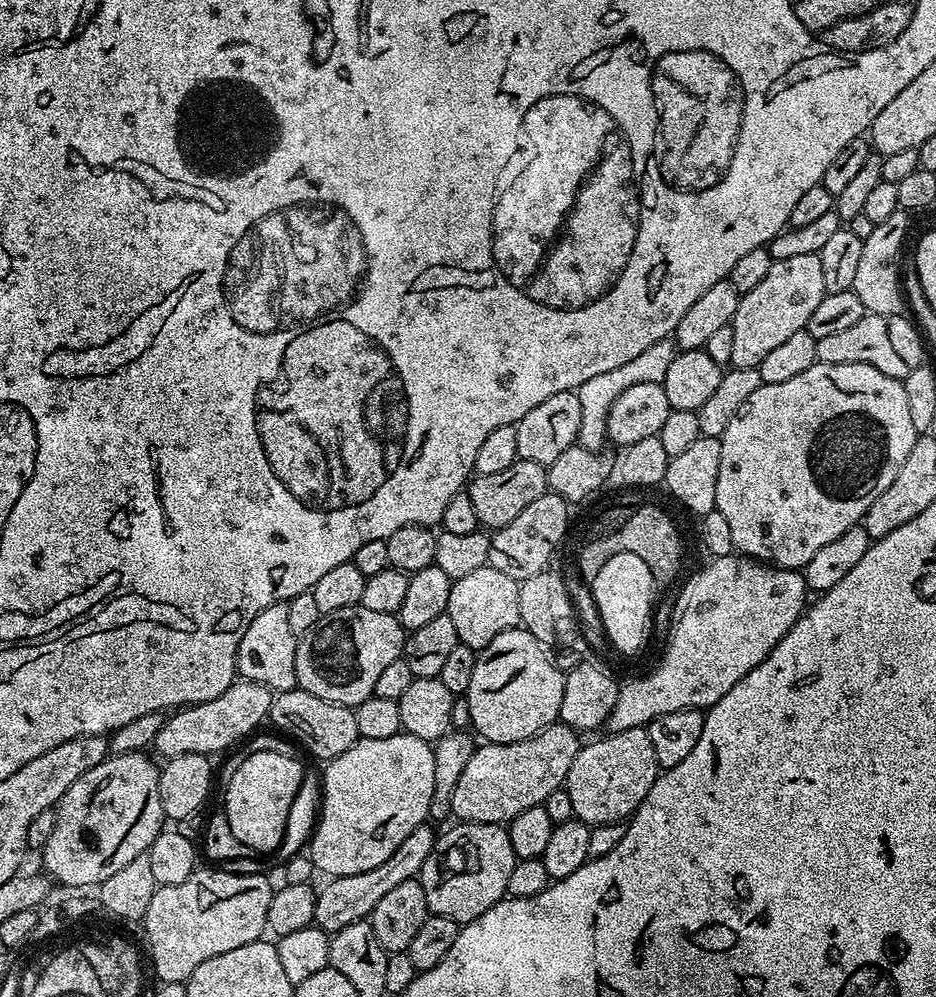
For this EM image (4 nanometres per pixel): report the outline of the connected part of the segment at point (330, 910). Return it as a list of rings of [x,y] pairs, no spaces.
[[[425,822],[417,826],[408,837],[382,862],[382,866],[374,866],[374,870],[366,870],[363,874],[350,874],[349,876],[337,876],[327,881],[324,889],[316,892],[316,905],[312,918],[315,927],[326,933],[334,933],[342,930],[342,926],[348,926],[350,922],[358,922],[371,917],[374,906],[379,899],[389,890],[394,890],[398,882],[406,882],[419,877],[422,870],[422,862],[430,858],[432,847],[436,845],[437,829],[431,828],[431,823]]]

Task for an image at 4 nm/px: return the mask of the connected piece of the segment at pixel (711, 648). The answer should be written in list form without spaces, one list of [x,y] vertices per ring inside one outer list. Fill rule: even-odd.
[[[743,554],[717,556],[708,563],[712,564],[706,565],[701,572],[694,573],[684,585],[682,585],[683,583],[679,585],[679,588],[681,587],[680,593],[677,594],[676,605],[672,608],[672,629],[668,632],[668,645],[664,648],[664,657],[661,658],[660,665],[653,672],[648,672],[645,676],[630,681],[629,684],[627,682],[621,683],[618,700],[614,702],[614,708],[608,715],[606,723],[608,732],[642,728],[654,718],[658,718],[658,714],[672,714],[674,710],[686,710],[687,708],[707,710],[711,708],[714,702],[718,702],[718,698],[722,698],[722,694],[726,694],[726,690],[730,690],[730,686],[734,686],[734,682],[738,682],[746,674],[750,674],[750,670],[754,670],[754,666],[758,666],[758,662],[765,660],[770,654],[770,650],[774,650],[774,646],[790,630],[792,623],[805,611],[804,592],[806,593],[806,585],[803,575],[799,571],[790,568],[778,568],[759,560],[753,560]]]

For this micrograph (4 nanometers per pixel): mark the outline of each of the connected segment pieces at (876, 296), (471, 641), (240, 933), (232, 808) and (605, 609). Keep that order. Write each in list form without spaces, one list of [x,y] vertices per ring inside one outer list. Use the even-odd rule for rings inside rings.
[[[897,210],[886,218],[886,222],[874,224],[870,236],[862,246],[862,255],[858,261],[858,270],[854,273],[851,291],[858,294],[865,313],[898,316],[905,311],[906,297],[902,287],[902,263],[900,251],[904,248],[904,239],[908,236],[909,213]]]
[[[491,566],[473,570],[466,574],[466,578],[453,580],[446,615],[450,622],[454,622],[460,643],[479,650],[486,647],[498,634],[517,627],[520,624],[519,589],[519,583],[510,578],[510,574],[502,574],[502,570]]]
[[[197,867],[186,882],[157,887],[154,898],[150,898],[142,927],[148,939],[148,952],[152,955],[152,968],[156,971],[157,981],[187,981],[202,962],[218,954],[226,954],[226,950],[238,950],[238,946],[246,946],[265,935],[268,926],[266,910],[270,908],[274,884],[264,876],[251,876],[248,872],[219,872],[216,869],[219,867],[208,867],[212,868]]]
[[[249,752],[232,772],[224,792],[222,811],[234,830],[234,838],[255,852],[275,853],[280,847],[290,806],[298,794],[306,768],[287,752]]]
[[[614,554],[590,581],[590,588],[609,642],[620,652],[638,651],[648,636],[648,619],[652,616],[654,585],[646,562],[638,554]]]

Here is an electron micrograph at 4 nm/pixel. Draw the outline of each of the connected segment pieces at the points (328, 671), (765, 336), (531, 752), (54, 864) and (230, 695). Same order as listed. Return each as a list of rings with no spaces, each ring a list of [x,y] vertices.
[[[360,604],[323,613],[318,622],[314,622],[314,626],[297,639],[296,683],[310,694],[318,694],[318,698],[326,698],[335,704],[358,705],[372,695],[374,682],[382,675],[382,669],[403,657],[405,639],[406,629],[401,626],[400,617],[396,614],[378,614]]]
[[[819,252],[773,260],[770,270],[766,270],[766,278],[762,278],[754,290],[743,293],[738,302],[738,310],[731,322],[734,330],[731,367],[759,368],[762,358],[766,358],[770,350],[775,350],[798,330],[808,327],[810,314],[814,314],[824,295],[826,281],[822,278]]]
[[[559,722],[547,724],[522,742],[481,743],[458,776],[450,810],[457,821],[465,824],[504,824],[513,820],[522,810],[543,804],[554,790],[565,787],[568,771],[581,747],[576,729]]]
[[[144,752],[109,755],[98,766],[86,770],[86,774],[82,774],[82,778],[78,778],[78,782],[74,782],[70,790],[66,790],[66,794],[54,809],[56,821],[42,849],[45,868],[43,871],[53,881],[56,879],[58,883],[72,888],[68,890],[88,890],[91,884],[92,887],[99,886],[120,867],[127,866],[129,862],[134,862],[134,858],[145,855],[154,838],[162,830],[163,824],[160,823],[165,823],[166,820],[162,802],[156,795],[157,779],[158,764]]]
[[[245,679],[234,682],[210,702],[190,704],[173,711],[165,719],[162,730],[158,730],[154,748],[157,748],[164,758],[182,754],[211,757],[212,752],[224,752],[231,744],[239,745],[245,738],[251,737],[259,729],[256,727],[268,720],[272,697],[273,693],[261,684]]]

